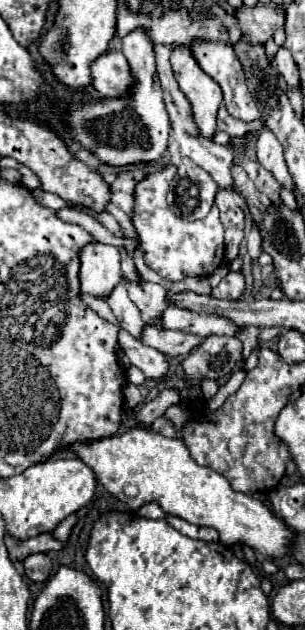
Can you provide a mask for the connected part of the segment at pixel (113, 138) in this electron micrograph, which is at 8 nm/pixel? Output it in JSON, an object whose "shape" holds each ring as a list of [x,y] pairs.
{"shape":[[[135,28],[121,40],[121,52],[131,64],[133,74],[137,76],[137,84],[131,88],[131,94],[117,100],[97,100],[97,102],[81,102],[77,108],[67,112],[65,122],[71,128],[71,136],[79,140],[79,144],[97,154],[105,164],[111,166],[127,166],[135,162],[151,162],[165,154],[167,136],[171,130],[171,122],[161,98],[161,86],[155,70],[155,52],[153,40],[147,36],[145,28]]]}

